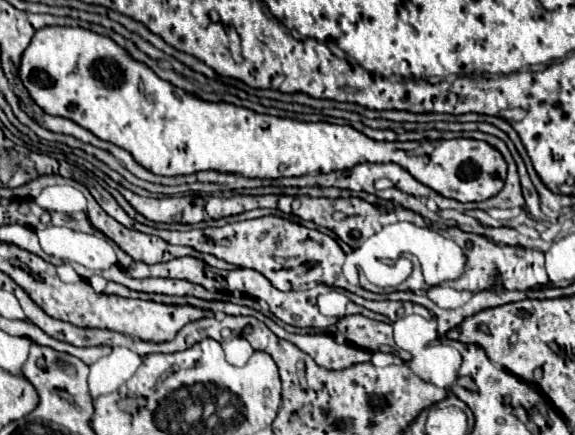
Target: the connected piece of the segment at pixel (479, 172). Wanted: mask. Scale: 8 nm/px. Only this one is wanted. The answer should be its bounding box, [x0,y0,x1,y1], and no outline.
[18,26,506,202]

